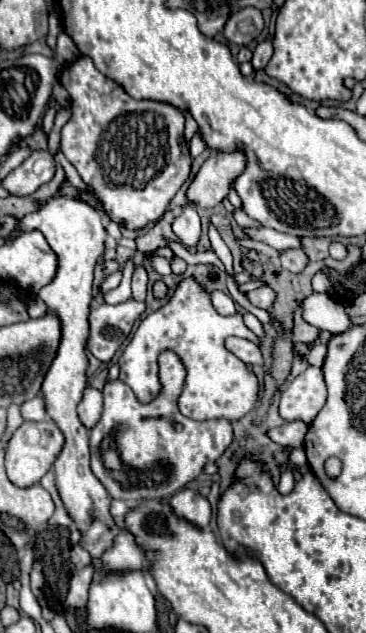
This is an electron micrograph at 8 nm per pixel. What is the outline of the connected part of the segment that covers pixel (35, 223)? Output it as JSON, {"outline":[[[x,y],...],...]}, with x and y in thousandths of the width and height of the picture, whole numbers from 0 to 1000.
{"outline":[[[153,311],[115,324],[104,336],[82,336],[55,349],[55,362],[104,362],[126,374],[142,397],[158,403],[158,428],[142,447],[131,447],[120,457],[104,460],[104,469],[131,482],[137,494],[148,494],[164,504],[169,513],[169,536],[158,545],[158,558],[120,596],[115,605],[115,627],[126,637],[126,652],[164,681],[175,684],[175,706],[164,719],[148,728],[148,747],[153,747],[153,769],[158,779],[208,823],[213,836],[230,839],[230,848],[219,855],[224,864],[235,864],[251,877],[251,886],[262,896],[273,896],[273,874],[306,861],[306,848],[322,842],[322,833],[311,829],[301,817],[301,785],[262,760],[262,750],[246,741],[246,712],[240,712],[240,678],[224,671],[208,652],[208,640],[219,637],[224,618],[235,611],[235,583],[240,583],[240,564],[235,564],[235,542],[240,542],[240,494],[251,479],[251,441],[257,441],[257,422],[268,406],[284,400],[284,381],[290,365],[279,359],[273,336],[240,321],[213,311]]]}

